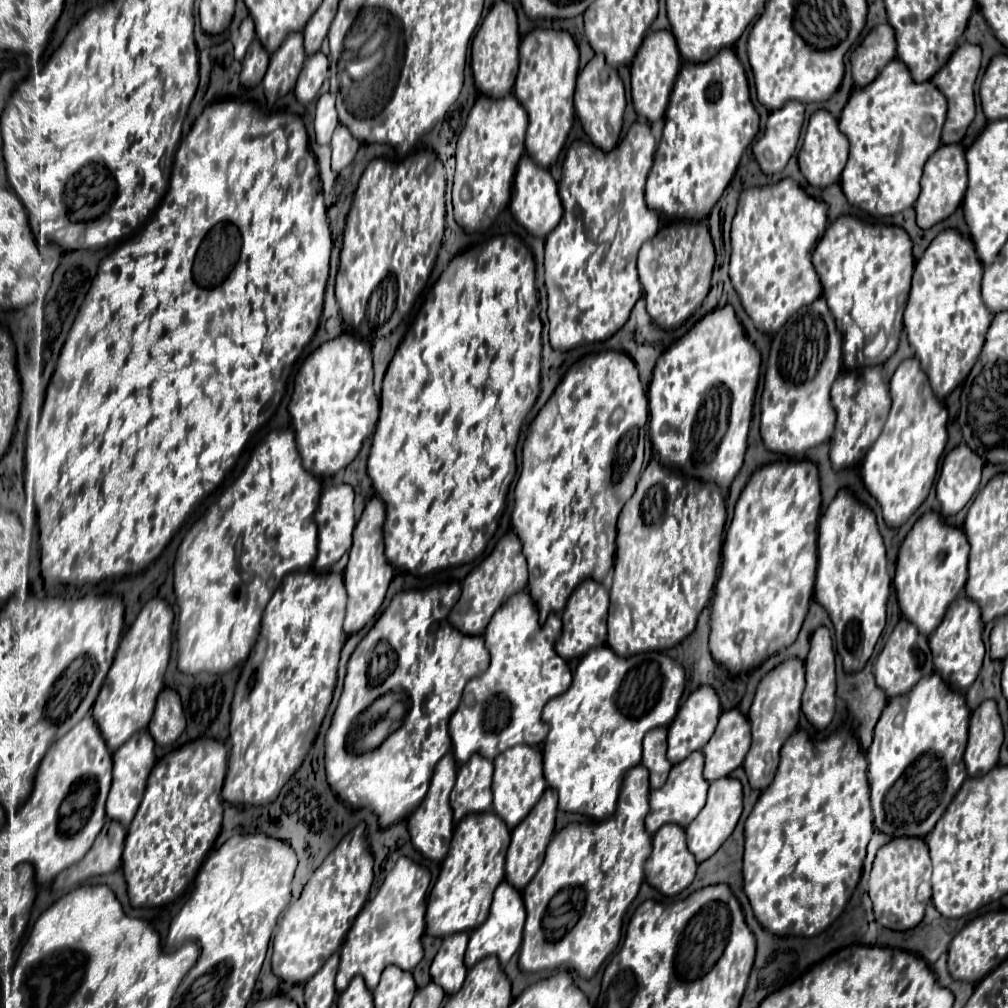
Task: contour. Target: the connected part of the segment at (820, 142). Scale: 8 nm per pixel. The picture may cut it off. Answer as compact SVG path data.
M818 109L816 113L812 113L808 127L806 127L806 135L804 135L804 143L802 149L798 153L798 165L802 175L806 177L806 181L814 187L826 187L834 181L840 179L840 173L846 165L848 159L848 139L846 135L838 129L838 121L834 119L834 115L826 109Z

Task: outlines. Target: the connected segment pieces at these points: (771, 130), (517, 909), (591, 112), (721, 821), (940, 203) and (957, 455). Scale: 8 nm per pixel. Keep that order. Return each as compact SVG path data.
M786 103L780 111L772 111L762 139L752 145L752 153L764 173L778 173L786 167L796 149L804 123L804 105Z
M502 881L494 891L494 901L490 907L488 919L470 933L470 943L468 943L468 951L466 951L466 959L464 959L466 967L470 969L474 963L484 959L486 955L496 955L500 959L500 965L504 967L510 961L510 957L520 949L524 921L526 921L526 909L524 909L520 891L516 891L510 883Z
M600 53L594 55L578 75L576 93L574 93L574 109L576 109L576 115L578 115L586 135L602 151L610 151L618 143L624 107L626 107L626 95L624 95L622 79L618 77L616 69L606 65L604 55L600 55Z
M722 777L722 779L712 781L710 789L708 789L708 801L706 801L704 809L686 827L688 849L694 853L698 863L702 863L710 855L714 855L718 851L718 847L730 837L730 833L734 831L734 827L740 819L740 813L742 813L742 785L740 785L740 781L732 779L732 777Z
M950 143L950 145L940 145L936 153L928 159L924 165L924 175L922 175L922 193L918 201L914 203L916 209L916 221L918 227L928 229L934 223L946 219L956 211L956 207L962 203L964 193L968 185L968 173L966 173L966 157L964 157L964 147L960 143Z
M956 445L942 463L936 483L936 497L942 505L942 515L956 515L978 491L984 461L966 445Z

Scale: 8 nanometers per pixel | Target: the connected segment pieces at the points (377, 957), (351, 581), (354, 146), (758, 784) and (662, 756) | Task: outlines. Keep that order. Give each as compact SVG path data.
M400 857L394 869L386 875L378 895L370 899L358 913L350 927L340 951L340 967L336 975L336 989L342 993L354 975L362 975L366 987L372 991L386 965L398 965L404 971L412 971L422 959L420 937L424 933L426 893L430 887L430 871L424 865L414 863L408 857Z
M372 497L366 503L366 509L356 523L354 529L354 543L350 549L350 559L344 569L344 583L348 591L348 609L346 609L346 621L344 621L344 631L348 635L360 631L380 609L384 595L388 591L388 585L394 575L392 563L388 563L384 555L384 503L380 497Z
M338 125L332 135L330 147L332 147L332 171L338 173L352 163L360 143L350 135L350 131L344 125Z
M798 657L784 659L780 665L776 665L770 673L766 673L760 679L756 687L754 703L748 713L752 725L752 747L744 759L744 771L748 775L752 789L764 791L774 779L778 767L778 751L798 725L802 691L804 691L804 663Z
M656 727L644 735L642 765L650 771L650 787L662 787L672 767L672 763L666 759L666 727Z

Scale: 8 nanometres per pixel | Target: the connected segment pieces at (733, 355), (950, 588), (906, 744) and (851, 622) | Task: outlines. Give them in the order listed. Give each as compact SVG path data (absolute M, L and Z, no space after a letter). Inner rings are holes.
M732 305L716 307L714 311L706 313L682 339L678 339L670 349L664 351L664 355L660 355L652 373L648 387L650 437L660 463L678 465L690 477L714 481L718 487L728 489L744 461L758 375L760 351L746 337Z
M926 511L902 541L896 559L894 589L902 615L914 623L920 633L930 635L940 625L946 607L964 587L968 579L968 549L964 531L944 523L936 511Z
M938 673L928 675L928 679L920 679L920 683L916 683L908 695L900 697L900 701L902 703L898 705L898 699L892 699L882 711L874 729L874 741L866 753L874 825L878 831L890 837L926 837L940 815L946 811L962 781L968 777L962 757L968 741L970 709L966 707L964 697L958 691L952 691L952 687L948 687L948 683L944 683ZM900 711L904 713L904 721L902 725L894 725L894 713Z
M840 489L820 517L818 525L818 569L814 599L828 611L834 623L834 643L846 673L860 671L870 659L886 625L888 595L890 575L876 517L848 489Z

